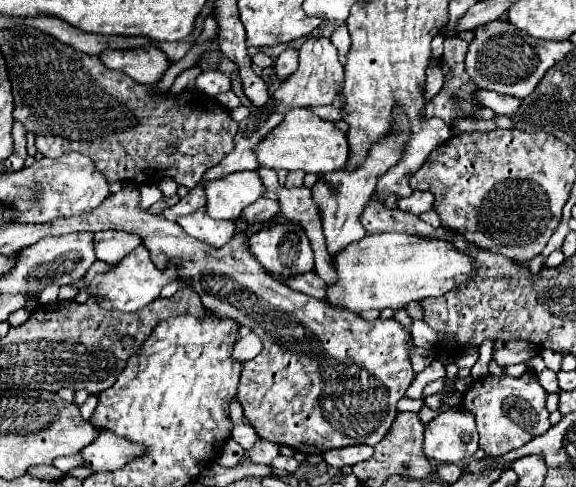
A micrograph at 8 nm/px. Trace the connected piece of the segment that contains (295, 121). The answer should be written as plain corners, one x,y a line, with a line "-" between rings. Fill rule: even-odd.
292,109
286,119
254,149
262,167
284,169
284,171
306,171
306,173
330,173
346,169
348,139
332,121
320,119
310,109

